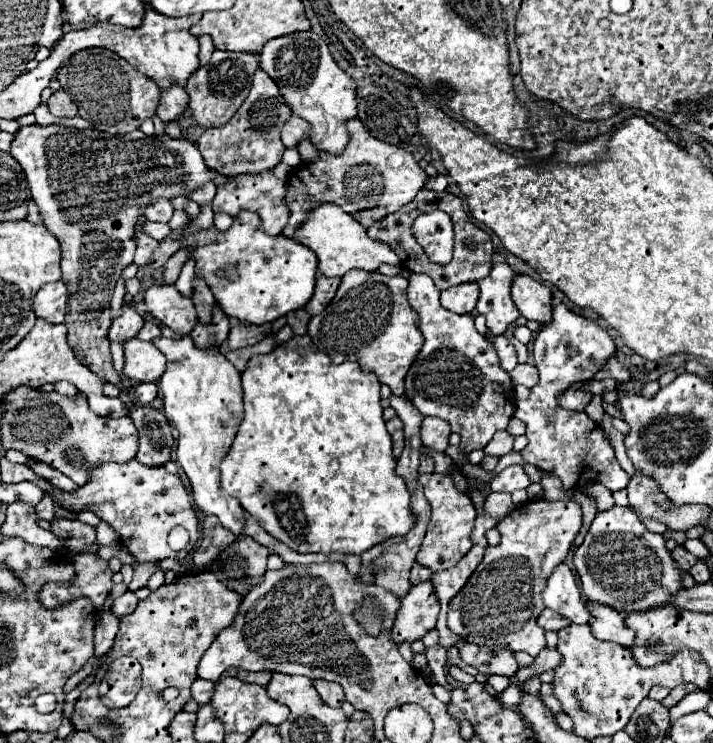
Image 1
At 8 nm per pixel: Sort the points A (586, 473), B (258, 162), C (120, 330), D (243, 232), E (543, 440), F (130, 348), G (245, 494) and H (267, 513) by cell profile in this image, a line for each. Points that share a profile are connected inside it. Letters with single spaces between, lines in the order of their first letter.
A E
B
C
D
F
G H

